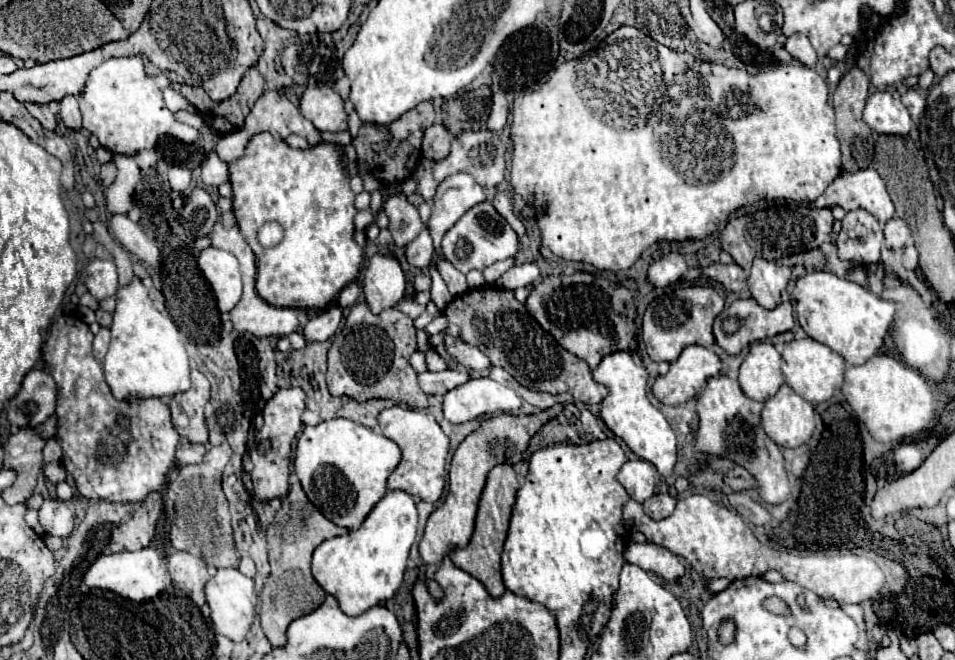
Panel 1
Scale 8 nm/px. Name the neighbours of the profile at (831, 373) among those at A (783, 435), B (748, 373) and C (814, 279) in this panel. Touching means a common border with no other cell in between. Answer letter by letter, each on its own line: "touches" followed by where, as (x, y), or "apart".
A: touches (796, 392)
B: touches (783, 376)
C: touches (827, 347)

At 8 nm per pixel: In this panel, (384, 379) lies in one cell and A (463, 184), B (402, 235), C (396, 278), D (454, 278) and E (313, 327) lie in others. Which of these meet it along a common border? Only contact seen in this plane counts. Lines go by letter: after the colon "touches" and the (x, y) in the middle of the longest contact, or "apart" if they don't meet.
A: apart
B: apart
C: touches (372, 311)
D: apart
E: touches (338, 329)

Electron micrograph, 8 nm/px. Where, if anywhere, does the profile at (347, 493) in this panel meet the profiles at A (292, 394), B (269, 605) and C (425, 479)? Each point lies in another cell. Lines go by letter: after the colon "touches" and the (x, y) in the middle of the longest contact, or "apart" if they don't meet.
A: touches (295, 443)
B: touches (320, 511)
C: touches (399, 449)

